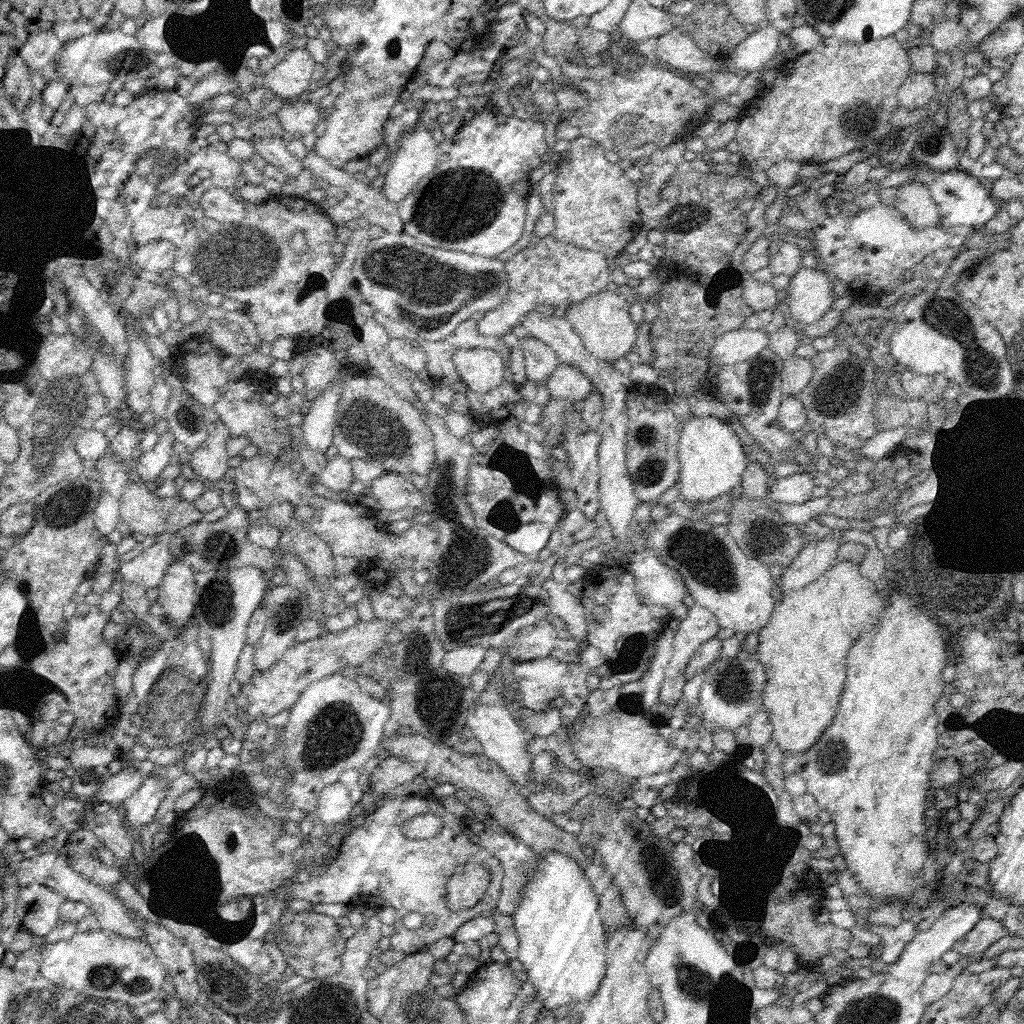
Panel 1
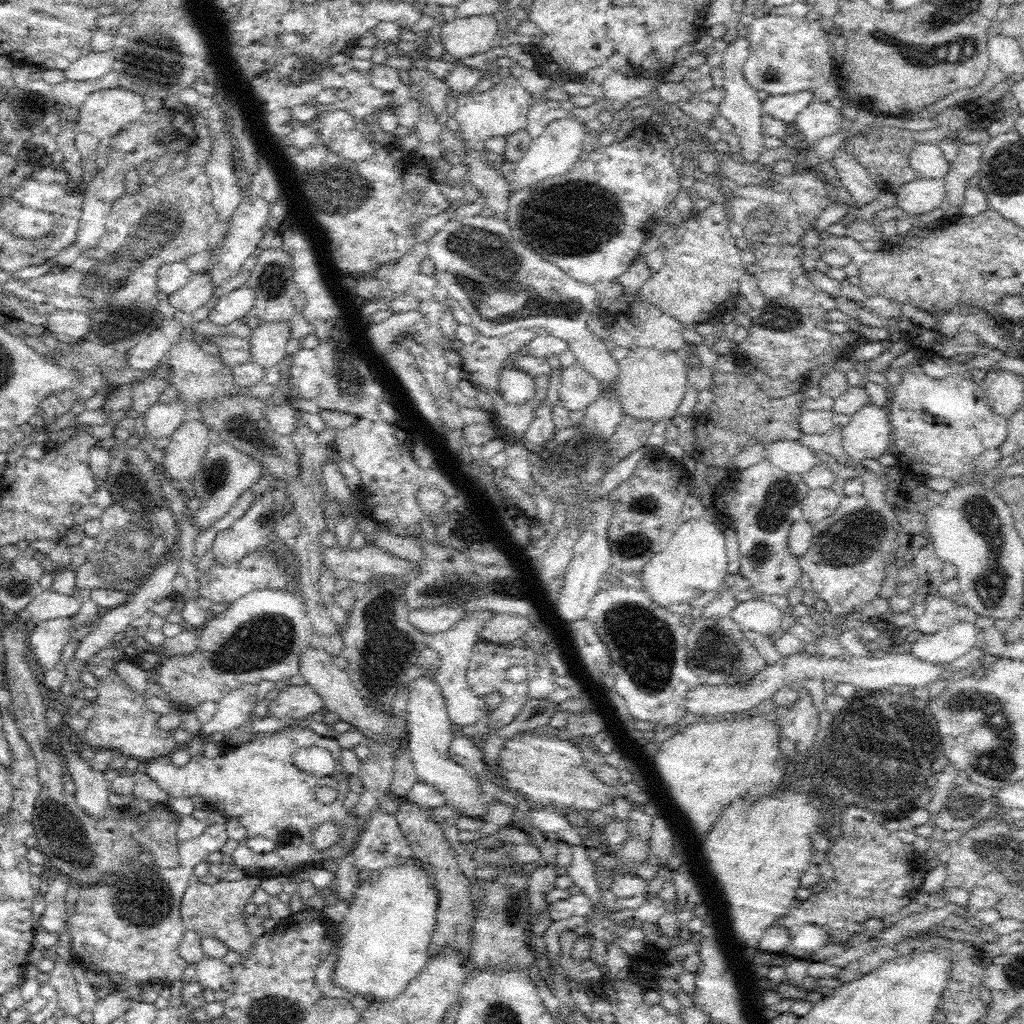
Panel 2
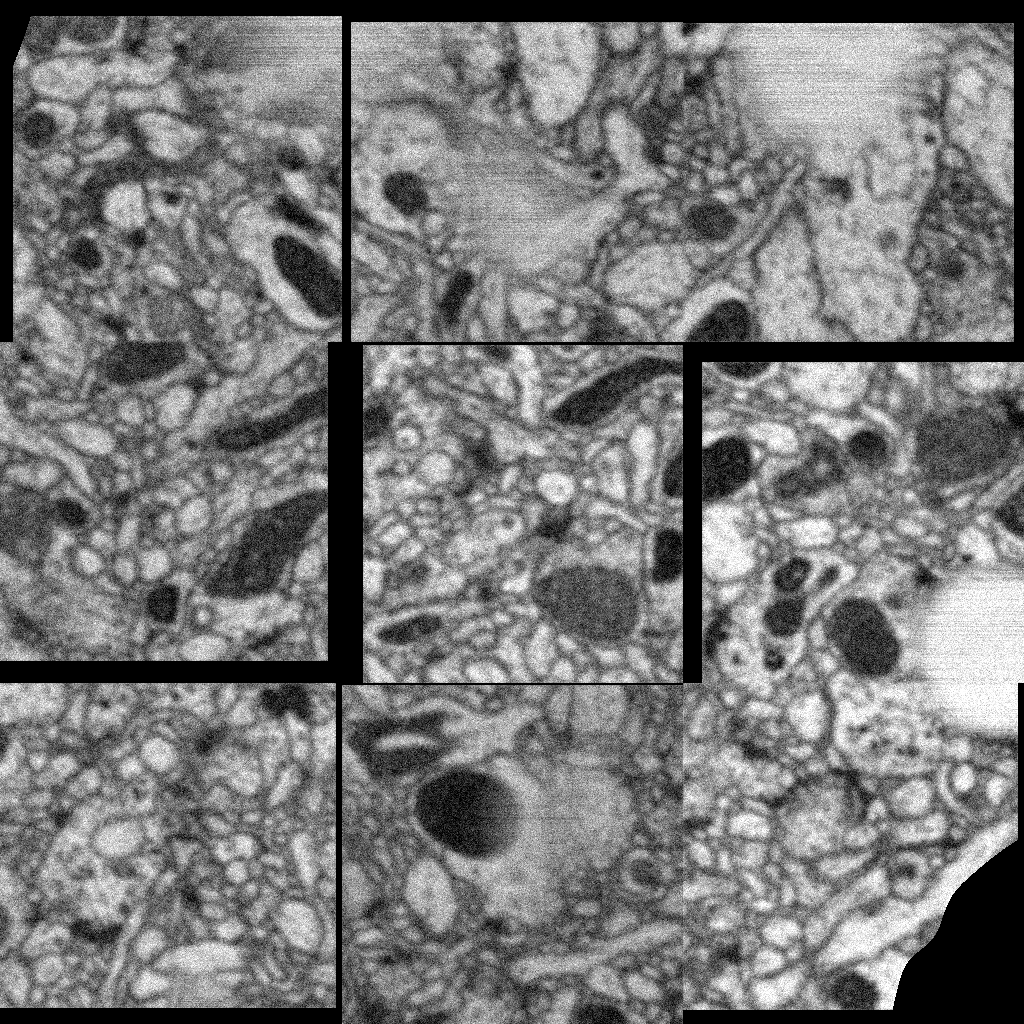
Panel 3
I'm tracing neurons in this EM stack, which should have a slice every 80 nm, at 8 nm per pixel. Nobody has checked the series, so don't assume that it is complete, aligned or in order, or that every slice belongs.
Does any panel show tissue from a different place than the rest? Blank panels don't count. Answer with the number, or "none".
none

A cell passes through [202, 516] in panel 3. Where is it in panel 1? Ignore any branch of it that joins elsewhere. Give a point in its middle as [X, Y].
[211, 463]

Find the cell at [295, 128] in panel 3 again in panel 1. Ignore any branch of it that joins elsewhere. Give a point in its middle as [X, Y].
[378, 868]

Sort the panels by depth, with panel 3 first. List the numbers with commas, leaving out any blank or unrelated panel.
3, 2, 1

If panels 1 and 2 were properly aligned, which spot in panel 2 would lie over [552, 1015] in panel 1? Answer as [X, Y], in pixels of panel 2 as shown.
[352, 986]

